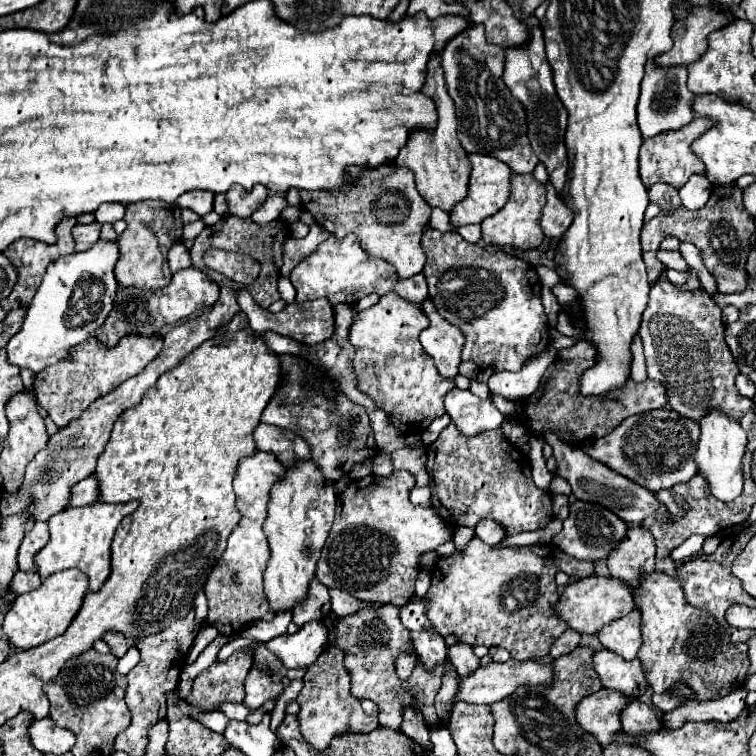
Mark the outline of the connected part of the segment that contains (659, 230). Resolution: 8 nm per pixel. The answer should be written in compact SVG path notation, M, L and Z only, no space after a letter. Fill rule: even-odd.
M654 183L648 189L648 197L652 203L662 207L662 213L648 221L640 233L642 251L658 251L660 243L666 237L678 237L680 241L694 243L704 259L708 271L716 277L718 293L740 293L746 287L746 253L750 251L750 237L754 233L754 219L746 213L742 205L742 189L736 183L728 187L716 187L710 195L706 207L698 211L688 211L680 207L678 191L666 183ZM664 209L674 209L674 215L666 215Z

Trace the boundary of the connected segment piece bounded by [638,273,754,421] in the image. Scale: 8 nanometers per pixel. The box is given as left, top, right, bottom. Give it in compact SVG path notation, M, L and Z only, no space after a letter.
M662 273L660 281L650 289L650 301L642 313L638 333L644 343L648 377L666 387L668 403L676 413L700 421L712 409L720 409L732 419L742 419L754 407L754 401L742 397L734 385L738 365L724 341L720 309L704 289L684 293Z

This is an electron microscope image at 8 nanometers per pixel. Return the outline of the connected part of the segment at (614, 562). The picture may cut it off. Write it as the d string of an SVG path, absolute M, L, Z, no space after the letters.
M630 525L630 533L626 533L626 541L614 549L608 557L608 569L612 577L618 577L630 585L632 591L638 589L638 577L642 573L654 571L656 545L654 537L648 529L640 525Z

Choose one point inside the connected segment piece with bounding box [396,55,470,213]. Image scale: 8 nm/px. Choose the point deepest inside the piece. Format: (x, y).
(441, 166)

